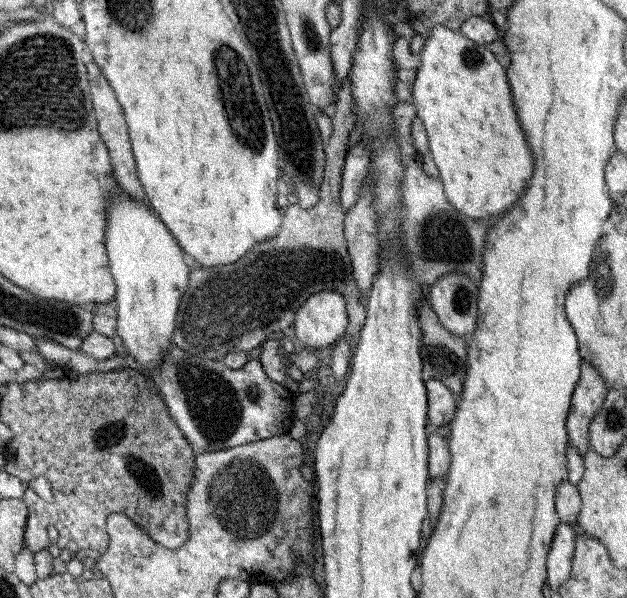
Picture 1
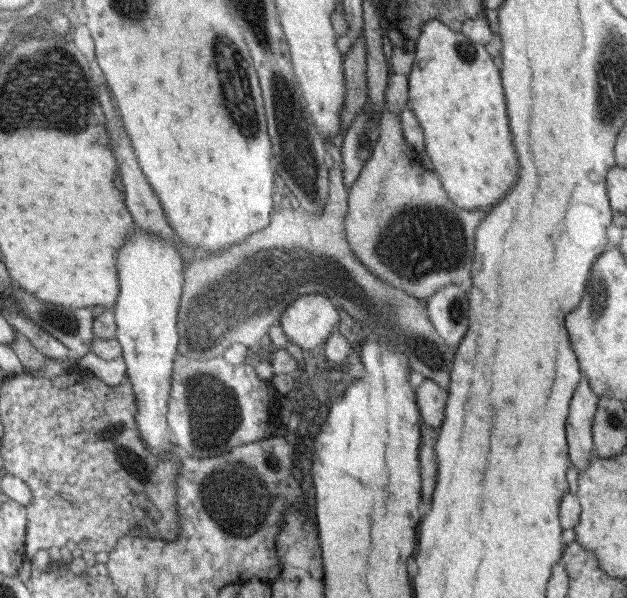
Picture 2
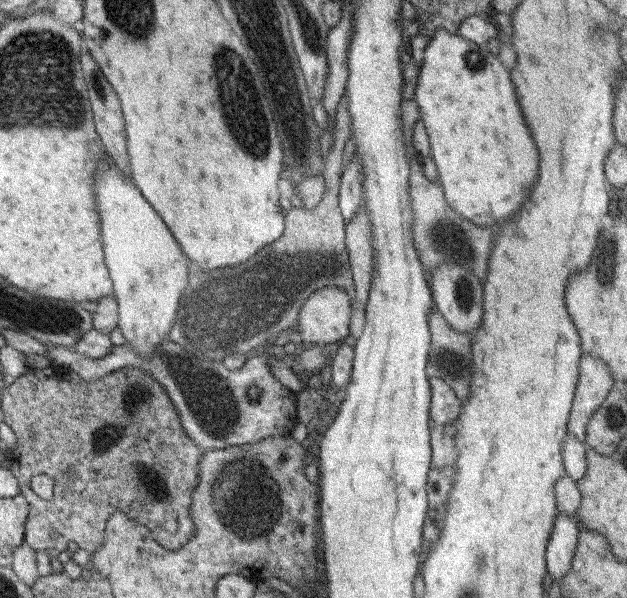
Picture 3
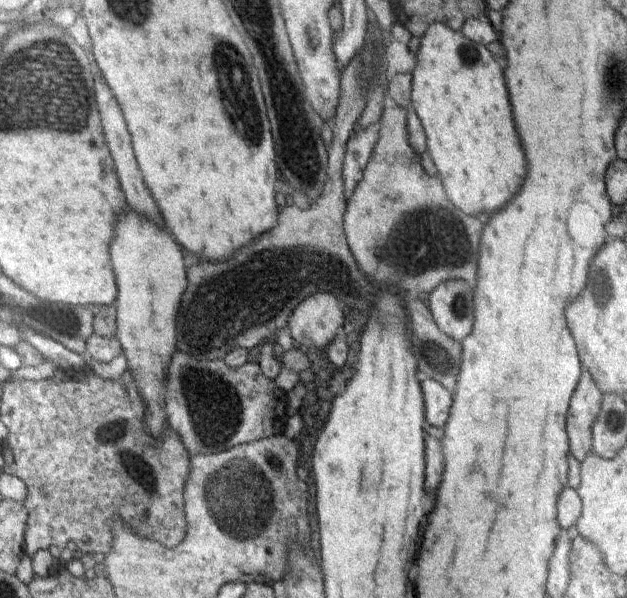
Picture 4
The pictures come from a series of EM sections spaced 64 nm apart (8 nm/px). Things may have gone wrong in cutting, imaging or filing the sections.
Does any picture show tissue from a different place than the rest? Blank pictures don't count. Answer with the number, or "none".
none

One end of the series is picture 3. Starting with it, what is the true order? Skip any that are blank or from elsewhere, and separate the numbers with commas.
3, 1, 4, 2

